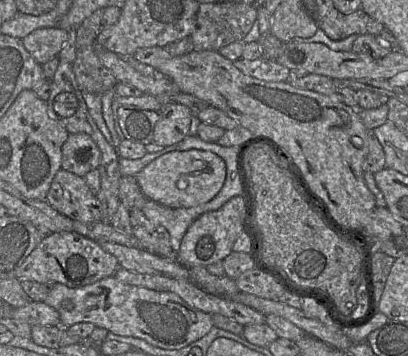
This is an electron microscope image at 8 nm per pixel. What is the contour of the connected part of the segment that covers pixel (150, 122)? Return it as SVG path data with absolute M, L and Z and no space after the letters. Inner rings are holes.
M120 105L119 122L125 139L147 145L153 143L153 132L160 119L161 109L144 110L136 106Z

